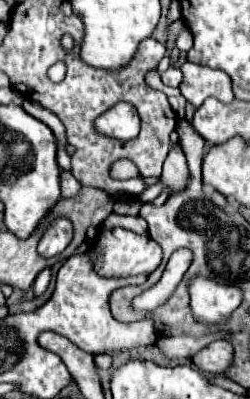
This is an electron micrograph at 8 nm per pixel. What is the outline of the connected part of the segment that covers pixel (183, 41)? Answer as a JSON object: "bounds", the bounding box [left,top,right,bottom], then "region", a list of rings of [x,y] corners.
{"bounds":[176,24,192,52],"region":[[[182,24],[182,28],[180,28],[180,32],[178,32],[176,46],[178,46],[180,50],[184,50],[184,52],[188,52],[190,46],[192,46],[192,34],[190,34],[190,30],[186,30],[184,24]]]}

